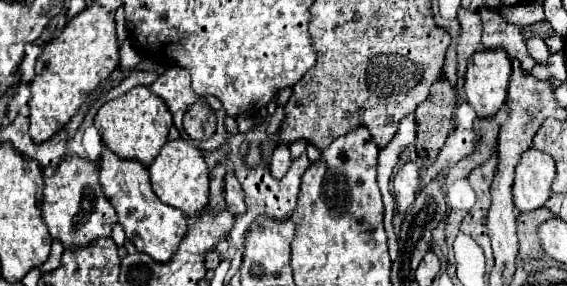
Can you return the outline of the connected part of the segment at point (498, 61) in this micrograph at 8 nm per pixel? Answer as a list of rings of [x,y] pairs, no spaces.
[[[480,50],[468,60],[464,92],[478,118],[494,116],[508,96],[512,60],[506,50]]]

